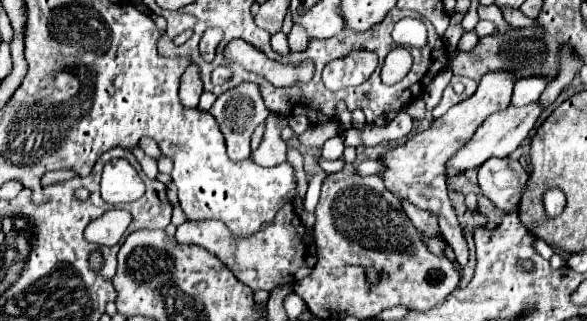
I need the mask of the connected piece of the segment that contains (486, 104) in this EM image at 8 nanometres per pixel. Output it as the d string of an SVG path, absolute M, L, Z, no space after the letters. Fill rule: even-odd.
M484 74L482 80L478 82L478 90L470 98L462 100L460 104L452 106L444 116L436 118L428 130L418 132L416 136L408 138L404 144L396 148L390 148L382 156L386 164L386 172L382 174L386 188L398 198L412 202L418 208L432 210L438 216L442 236L448 242L448 246L454 250L456 262L460 262L462 266L468 262L468 246L462 228L456 220L452 202L446 194L446 162L450 160L450 154L456 154L474 136L474 130L490 114L510 106L512 88L514 88L514 78L510 78L510 74Z

